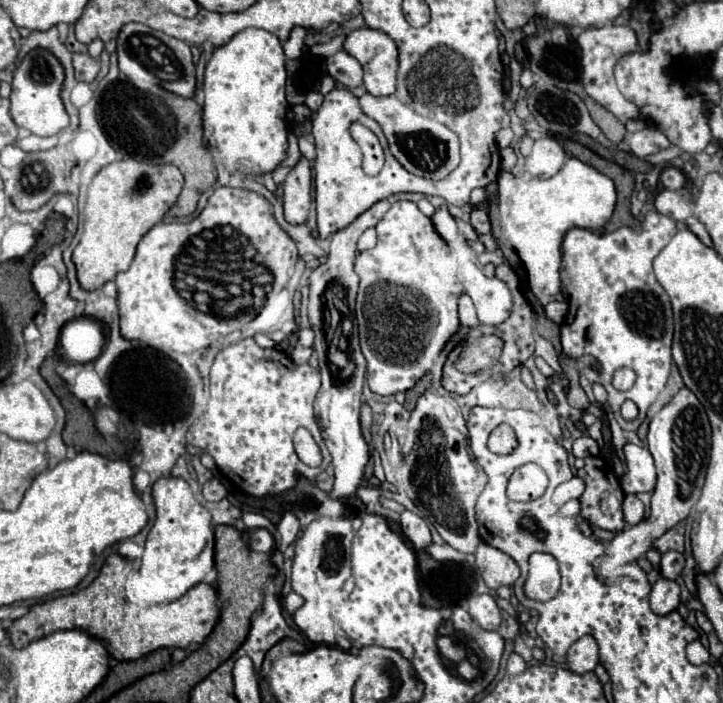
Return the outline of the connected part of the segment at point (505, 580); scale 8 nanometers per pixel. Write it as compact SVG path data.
M480 542L476 550L476 566L482 572L482 578L490 590L496 590L500 586L512 586L520 576L518 564L486 542Z

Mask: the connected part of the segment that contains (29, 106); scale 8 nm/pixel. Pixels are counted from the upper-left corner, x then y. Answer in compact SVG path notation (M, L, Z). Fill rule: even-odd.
M44 48L30 50L22 58L22 62L14 74L14 80L12 80L12 94L10 94L12 120L20 128L26 128L36 136L54 136L54 134L62 132L64 128L68 128L70 116L60 98L62 80L64 80L64 68L52 52L46 52Z

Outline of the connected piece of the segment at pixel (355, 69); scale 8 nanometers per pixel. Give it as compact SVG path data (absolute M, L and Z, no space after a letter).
M344 50L326 58L326 70L334 80L342 82L350 90L354 90L362 84L362 66L360 66L360 62Z

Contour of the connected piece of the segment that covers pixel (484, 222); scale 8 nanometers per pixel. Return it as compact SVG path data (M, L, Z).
M480 208L472 210L472 220L470 220L470 224L474 226L476 234L490 234L490 220L488 220L486 210L480 210Z

